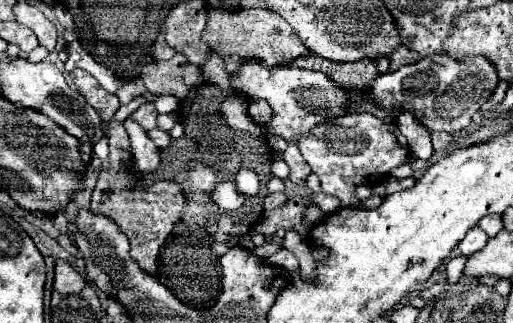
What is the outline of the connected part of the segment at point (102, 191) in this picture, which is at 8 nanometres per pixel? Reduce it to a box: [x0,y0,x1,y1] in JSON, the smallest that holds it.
[91,127,185,275]

